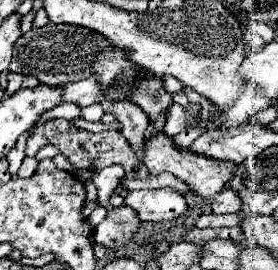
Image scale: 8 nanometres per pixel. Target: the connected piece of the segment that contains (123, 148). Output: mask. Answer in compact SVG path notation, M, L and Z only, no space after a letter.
M49 119L43 123L37 123L33 127L33 131L27 137L27 149L25 155L27 157L35 157L37 151L45 145L55 145L59 147L59 151L77 167L77 169L103 169L109 165L121 165L125 169L127 177L147 177L147 167L141 159L137 159L137 155L133 153L133 149L129 147L127 139L117 131L117 129L107 129L101 133L89 133L85 129L75 127L69 119Z

